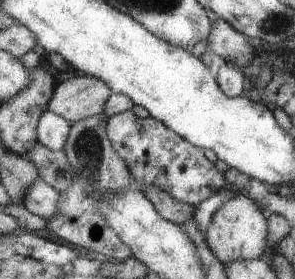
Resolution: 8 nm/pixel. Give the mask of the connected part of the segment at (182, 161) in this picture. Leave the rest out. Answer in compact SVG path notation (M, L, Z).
M131 109L114 114L106 123L110 137L117 153L124 157L132 171L132 177L138 181L137 189L146 190L155 186L164 192L170 193L175 199L184 204L197 207L205 200L213 197L229 183L224 171L215 167L215 162L205 157L201 146L181 137L169 129L165 122L151 117L137 117Z

